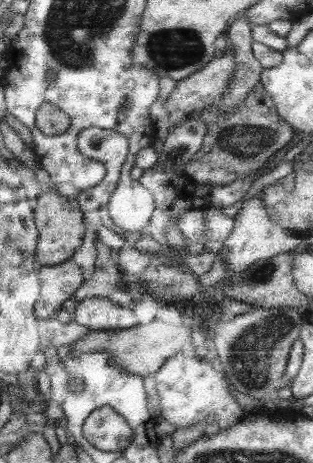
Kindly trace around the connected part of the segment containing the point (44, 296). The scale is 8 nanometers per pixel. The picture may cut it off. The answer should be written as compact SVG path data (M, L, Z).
M71 259L55 266L39 266L37 279L39 298L33 308L37 320L54 316L84 280L81 269Z

